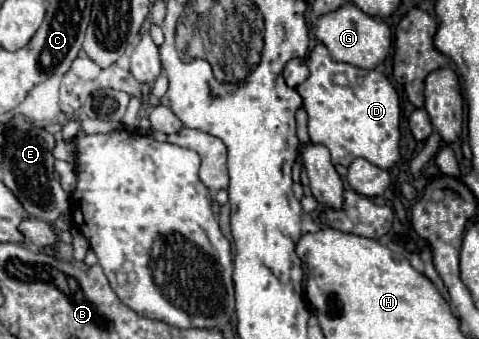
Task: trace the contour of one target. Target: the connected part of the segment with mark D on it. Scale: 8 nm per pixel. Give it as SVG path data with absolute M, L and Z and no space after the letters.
M319 43L307 57L307 67L311 71L309 79L297 87L297 93L303 99L303 107L309 115L309 137L313 143L321 143L331 151L331 161L335 165L349 167L353 159L363 157L381 169L389 169L399 159L399 97L389 79L375 69L361 69L349 63L335 63L329 57L329 51L323 43Z

